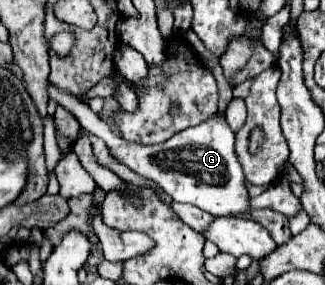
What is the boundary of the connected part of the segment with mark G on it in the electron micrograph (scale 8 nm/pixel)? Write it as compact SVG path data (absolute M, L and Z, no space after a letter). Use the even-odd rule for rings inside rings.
M48 85L48 97L54 99L58 105L62 105L66 111L72 111L72 115L76 115L80 125L88 129L92 135L100 137L116 159L120 159L138 175L156 181L174 201L196 205L214 217L228 217L250 209L242 167L234 153L234 131L228 127L224 115L222 117L214 115L212 119L196 127L176 133L164 143L144 147L138 143L122 141L116 133L110 131L106 123L98 119L98 115L88 107L88 103L80 101L80 97L60 91L54 85Z

